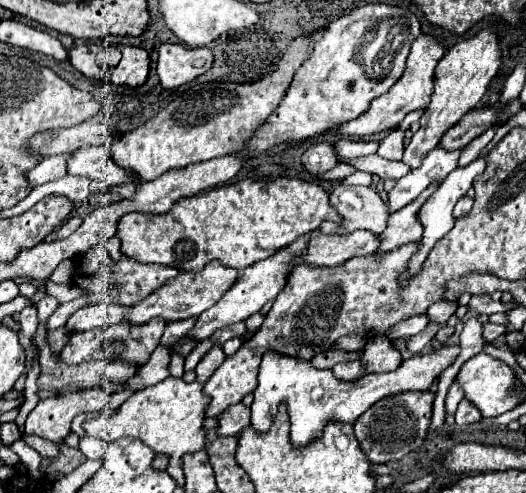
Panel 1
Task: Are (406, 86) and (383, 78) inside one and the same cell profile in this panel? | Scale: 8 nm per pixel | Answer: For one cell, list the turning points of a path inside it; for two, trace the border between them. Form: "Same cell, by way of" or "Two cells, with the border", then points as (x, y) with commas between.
Two cells, with the border (350, 122), (364, 115), (371, 108), (372, 102), (376, 98), (387, 94), (390, 88), (398, 82), (406, 69), (410, 48), (414, 40), (421, 34)

